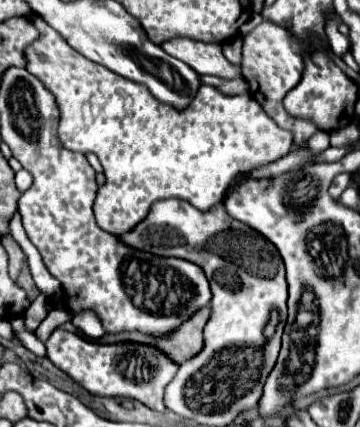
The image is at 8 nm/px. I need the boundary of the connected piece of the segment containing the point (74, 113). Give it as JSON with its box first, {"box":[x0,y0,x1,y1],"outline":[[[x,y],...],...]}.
{"box":[25,17,293,236],"outline":[[[40,17],[30,18],[41,32],[41,38],[25,50],[27,70],[55,96],[59,108],[59,140],[71,152],[95,154],[105,170],[107,182],[99,188],[95,200],[95,218],[99,228],[105,232],[117,236],[133,230],[147,218],[151,204],[165,198],[181,198],[199,210],[209,210],[221,202],[231,180],[289,154],[293,146],[293,132],[283,130],[269,120],[269,116],[261,110],[261,106],[257,106],[257,102],[253,102],[253,98],[249,98],[249,94],[225,96],[203,84],[189,108],[179,112],[173,106],[157,102],[143,84],[113,74],[105,66],[79,54]]]}

